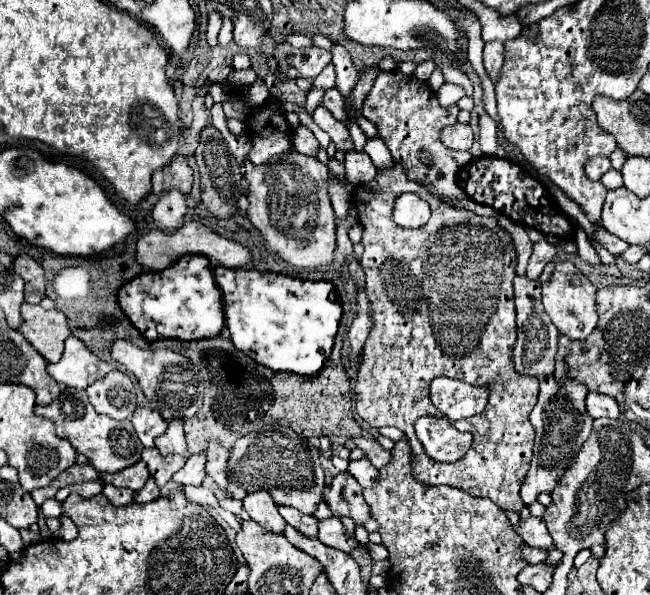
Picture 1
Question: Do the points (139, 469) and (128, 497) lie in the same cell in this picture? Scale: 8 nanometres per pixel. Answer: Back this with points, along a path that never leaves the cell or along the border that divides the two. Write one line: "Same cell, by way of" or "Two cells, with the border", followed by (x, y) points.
Two cells, with the border (104, 483), (115, 484), (120, 488), (131, 488), (135, 491)

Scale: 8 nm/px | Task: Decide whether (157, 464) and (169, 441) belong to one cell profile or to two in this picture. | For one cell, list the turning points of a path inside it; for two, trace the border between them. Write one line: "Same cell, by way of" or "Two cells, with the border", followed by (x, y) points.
Two cells, with the border (155, 447), (158, 448), (162, 456), (167, 456), (170, 454), (187, 455)

